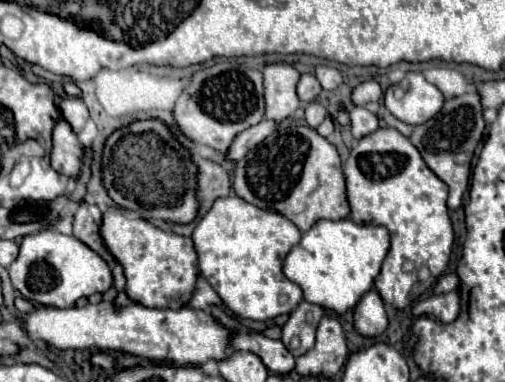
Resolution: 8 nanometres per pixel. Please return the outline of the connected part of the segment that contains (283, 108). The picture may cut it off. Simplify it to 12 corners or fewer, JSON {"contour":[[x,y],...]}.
{"contour":[[286,63],[264,67],[266,119],[284,121],[302,101],[300,73]]}

